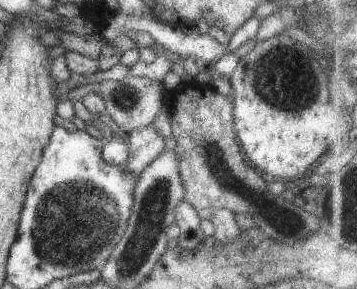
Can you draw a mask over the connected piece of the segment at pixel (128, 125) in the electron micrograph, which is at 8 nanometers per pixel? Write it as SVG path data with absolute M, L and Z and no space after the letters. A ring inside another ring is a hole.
M126 75L119 81L102 80L98 83L99 94L102 96L105 113L126 134L132 130L152 124L160 107L165 104L165 91L161 82L149 79L145 76Z

